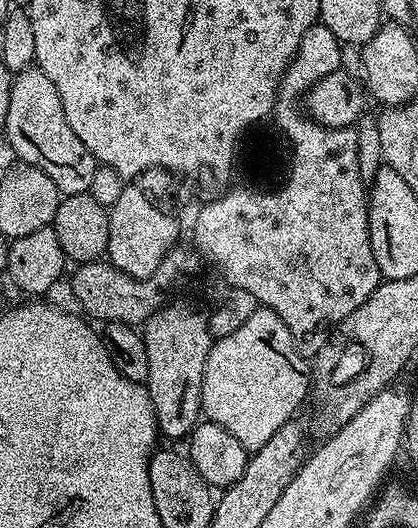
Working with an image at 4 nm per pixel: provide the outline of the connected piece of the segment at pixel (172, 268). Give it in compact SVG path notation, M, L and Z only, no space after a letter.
M176 245L167 252L161 261L155 276L149 279L134 279L112 267L107 261L92 261L78 264L74 269L75 276L71 279L71 291L79 302L78 310L92 320L103 319L104 324L129 323L142 325L154 311L164 306L164 283L167 279L176 276L183 264L190 264L197 272L202 272L202 264L197 262L196 256L187 251L182 251L182 246Z

